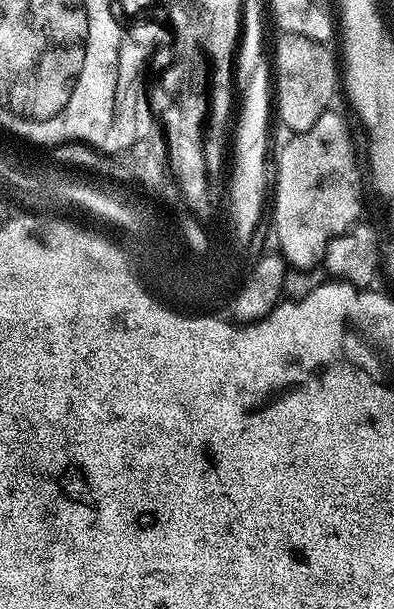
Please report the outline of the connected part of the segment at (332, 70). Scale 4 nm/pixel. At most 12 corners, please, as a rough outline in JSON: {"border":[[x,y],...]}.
{"border":[[282,33],[274,53],[279,122],[310,130],[336,89],[327,44]]}

